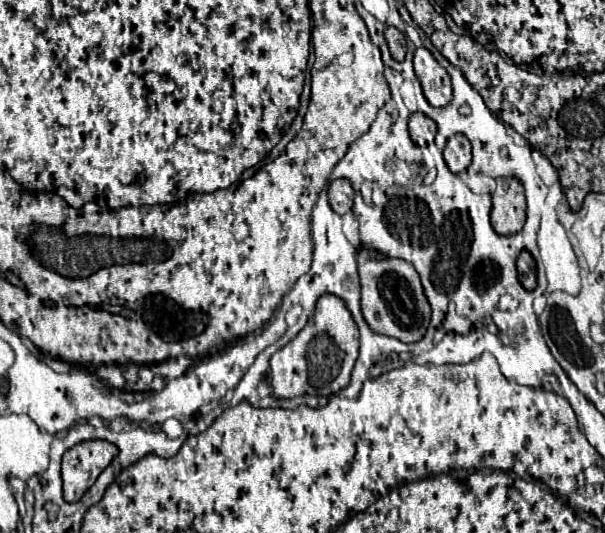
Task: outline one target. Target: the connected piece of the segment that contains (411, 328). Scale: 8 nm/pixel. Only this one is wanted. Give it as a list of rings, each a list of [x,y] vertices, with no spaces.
[[[365,248],[357,252],[357,264],[361,278],[361,310],[369,328],[375,330],[377,334],[393,336],[401,342],[421,340],[429,326],[431,308],[423,294],[419,274],[415,272],[415,268],[401,258],[389,256],[369,258]]]

